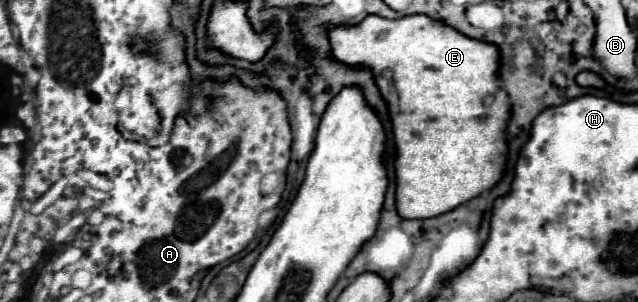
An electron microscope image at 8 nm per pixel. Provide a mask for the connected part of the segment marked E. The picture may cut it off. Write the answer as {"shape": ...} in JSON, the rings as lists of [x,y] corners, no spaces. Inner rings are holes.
{"shape":[[[366,16],[358,26],[336,26],[330,30],[330,42],[332,42],[332,56],[344,64],[352,64],[352,66],[368,66],[372,68],[376,85],[378,86],[384,101],[393,88],[400,96],[400,112],[391,113],[389,115],[394,122],[394,140],[396,140],[396,208],[398,214],[402,218],[436,218],[440,214],[446,214],[454,208],[458,208],[460,204],[480,196],[482,192],[490,190],[492,186],[496,186],[506,170],[506,162],[508,162],[508,144],[506,144],[506,124],[510,120],[510,100],[506,90],[500,84],[500,50],[496,44],[484,42],[484,40],[474,40],[468,38],[464,34],[460,34],[456,28],[444,24],[444,22],[436,22],[428,16],[404,16],[398,20],[386,20],[382,16]],[[384,71],[390,71],[391,79],[383,75]],[[486,98],[492,98],[490,104],[486,104]]]}

